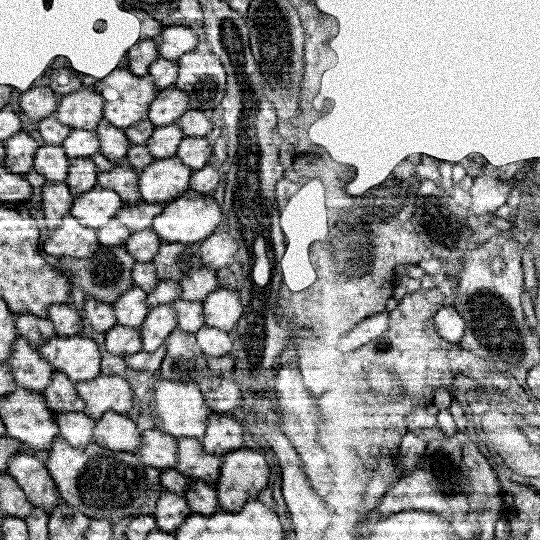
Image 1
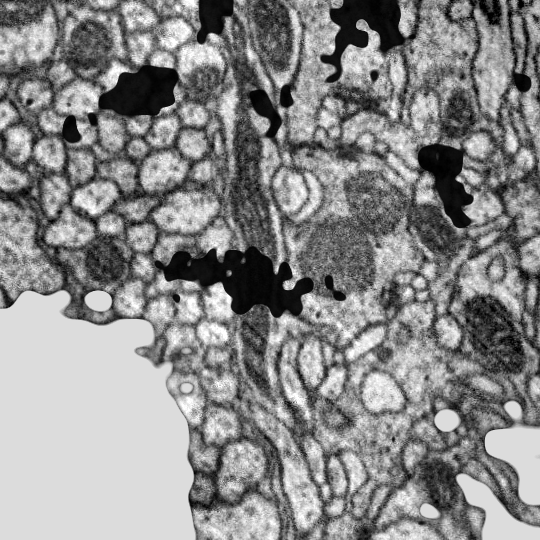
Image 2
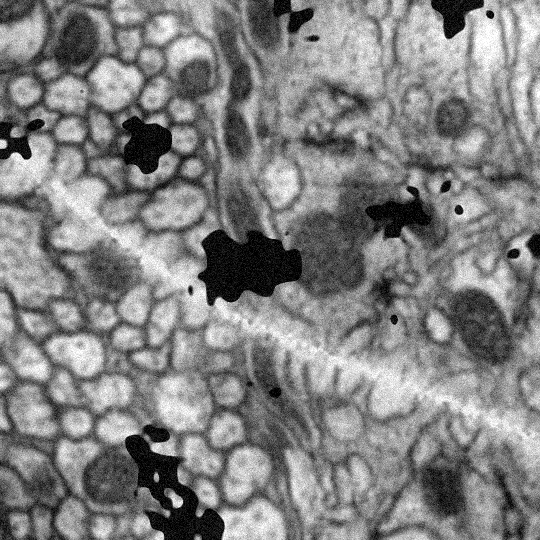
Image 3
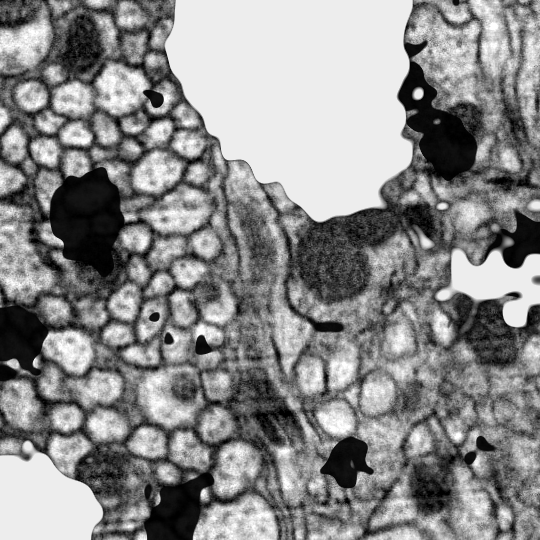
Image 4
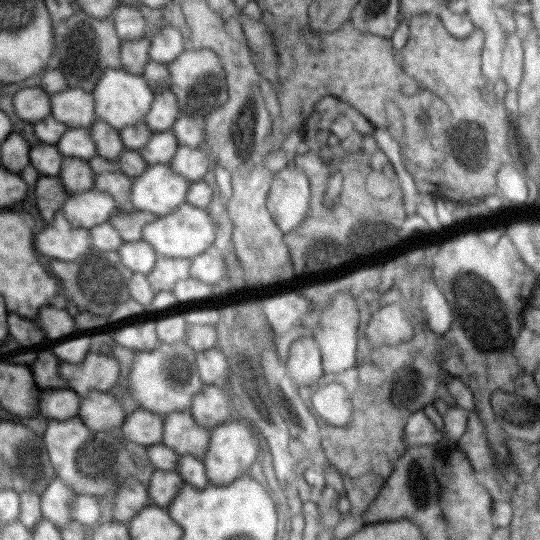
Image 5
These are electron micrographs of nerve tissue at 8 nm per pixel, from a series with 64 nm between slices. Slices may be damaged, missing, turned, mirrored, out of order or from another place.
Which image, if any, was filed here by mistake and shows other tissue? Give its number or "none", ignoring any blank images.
none

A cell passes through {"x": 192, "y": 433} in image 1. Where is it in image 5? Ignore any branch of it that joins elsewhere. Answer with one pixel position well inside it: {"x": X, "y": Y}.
{"x": 160, "y": 381}

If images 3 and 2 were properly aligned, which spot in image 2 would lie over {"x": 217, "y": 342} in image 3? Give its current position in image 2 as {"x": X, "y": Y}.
{"x": 208, "y": 339}

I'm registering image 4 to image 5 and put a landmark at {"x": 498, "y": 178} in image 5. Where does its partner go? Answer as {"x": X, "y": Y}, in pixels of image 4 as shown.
{"x": 493, "y": 152}

